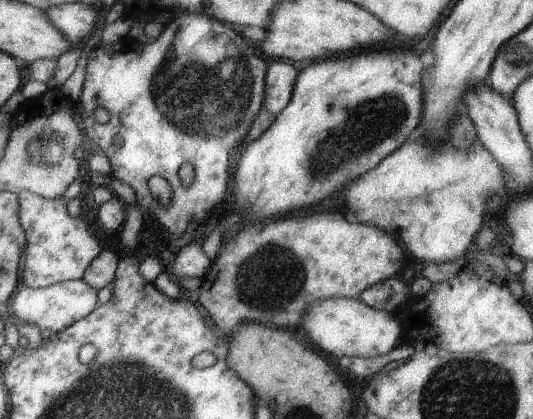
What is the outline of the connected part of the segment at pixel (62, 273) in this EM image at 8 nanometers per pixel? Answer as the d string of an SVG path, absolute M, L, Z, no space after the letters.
M21 191L16 194L19 203L18 221L23 229L26 244L26 257L22 271L22 283L29 288L45 288L64 280L80 280L88 264L103 250L98 239L88 232L88 225L81 214L70 216L63 197L45 198L40 194Z

